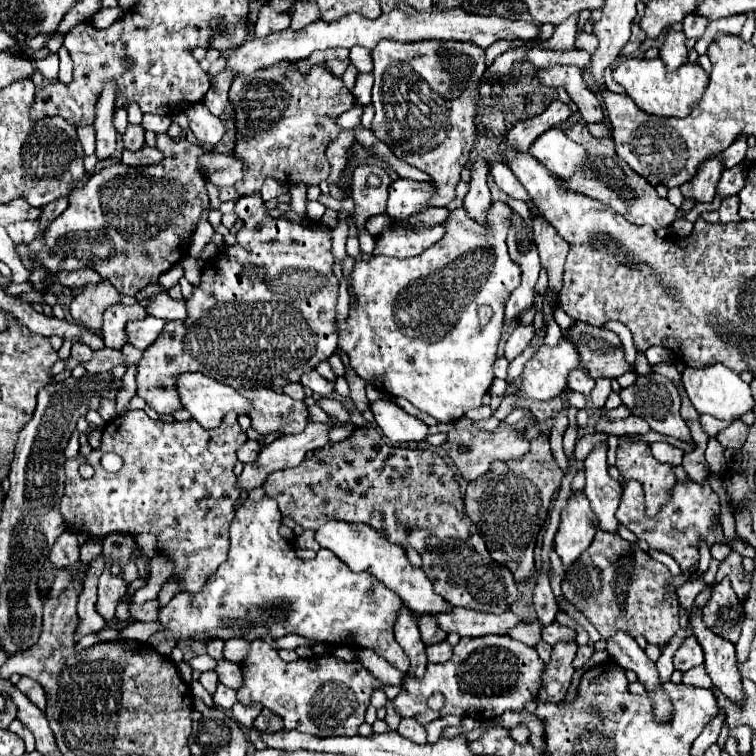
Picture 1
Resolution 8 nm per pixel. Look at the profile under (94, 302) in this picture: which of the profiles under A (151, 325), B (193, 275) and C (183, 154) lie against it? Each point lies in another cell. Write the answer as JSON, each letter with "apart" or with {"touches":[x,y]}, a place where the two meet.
{"A":"apart","B":"apart","C":{"touches":[112,284]}}

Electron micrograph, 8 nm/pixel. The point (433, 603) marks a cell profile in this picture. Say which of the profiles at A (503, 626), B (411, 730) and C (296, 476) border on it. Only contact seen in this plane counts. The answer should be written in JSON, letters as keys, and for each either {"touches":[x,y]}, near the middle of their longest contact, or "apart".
{"A":{"touches":[445,611]},"B":"apart","C":{"touches":[366,524]}}

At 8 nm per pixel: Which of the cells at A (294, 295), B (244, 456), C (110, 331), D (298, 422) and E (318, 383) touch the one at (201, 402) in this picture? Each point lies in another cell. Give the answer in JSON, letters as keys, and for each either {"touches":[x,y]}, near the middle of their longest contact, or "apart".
{"A":{"touches":[202,374]},"B":"apart","C":"apart","D":{"touches":[249,399]},"E":"apart"}

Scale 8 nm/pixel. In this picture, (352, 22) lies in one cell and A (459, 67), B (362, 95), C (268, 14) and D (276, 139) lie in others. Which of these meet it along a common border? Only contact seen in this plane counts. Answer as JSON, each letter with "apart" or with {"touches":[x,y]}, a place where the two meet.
{"A":{"touches":[430,39]},"B":"apart","C":{"touches":[270,33]},"D":{"touches":[264,67]}}

